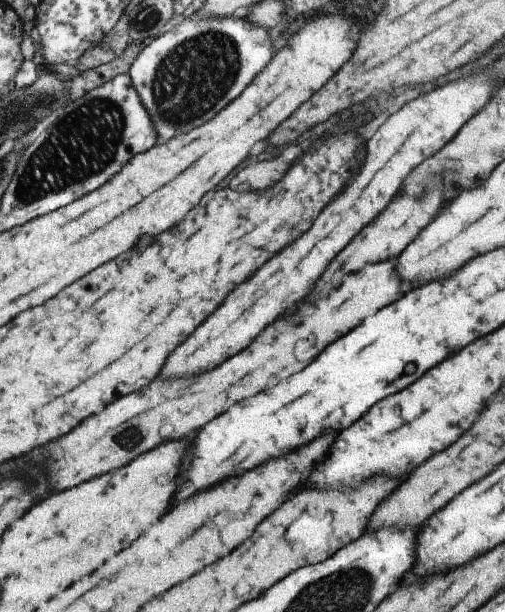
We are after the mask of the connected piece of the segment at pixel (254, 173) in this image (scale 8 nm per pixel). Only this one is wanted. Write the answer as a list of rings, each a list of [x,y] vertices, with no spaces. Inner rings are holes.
[[[290,143],[282,151],[282,154],[272,159],[258,161],[252,165],[246,166],[244,170],[240,170],[230,180],[230,188],[240,192],[246,190],[264,190],[269,189],[278,181],[284,178],[288,169],[300,159],[303,158],[304,150],[299,144]]]

